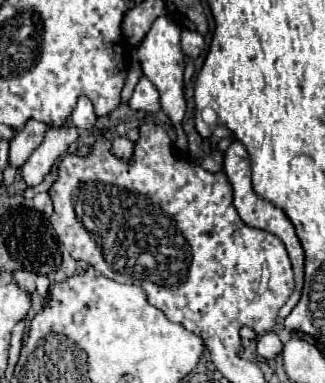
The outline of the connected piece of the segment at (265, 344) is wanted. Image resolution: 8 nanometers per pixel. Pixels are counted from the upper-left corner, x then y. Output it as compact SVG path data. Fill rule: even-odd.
M268 332L268 334L262 334L260 340L258 340L258 354L266 360L274 360L278 354L282 352L282 342L278 340L276 334Z

